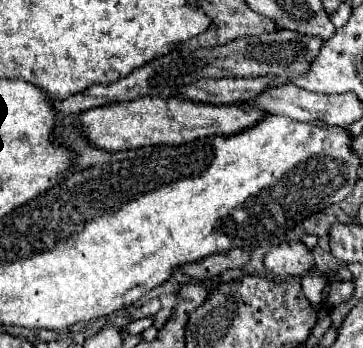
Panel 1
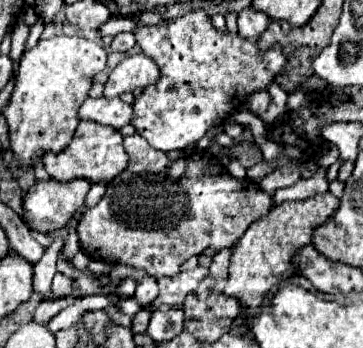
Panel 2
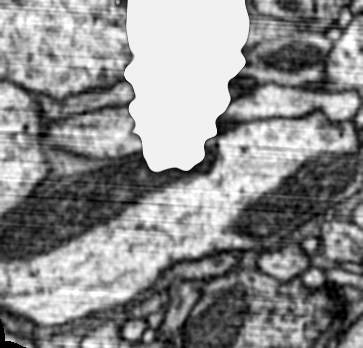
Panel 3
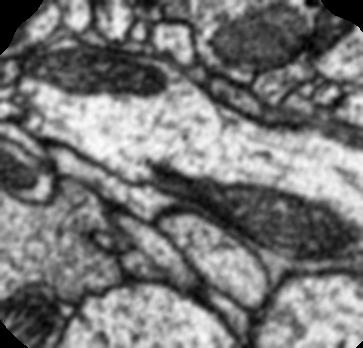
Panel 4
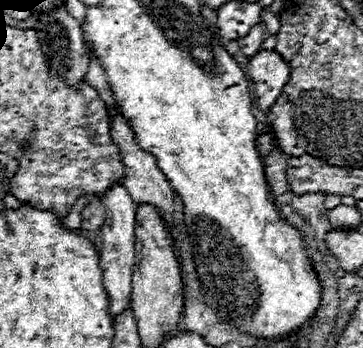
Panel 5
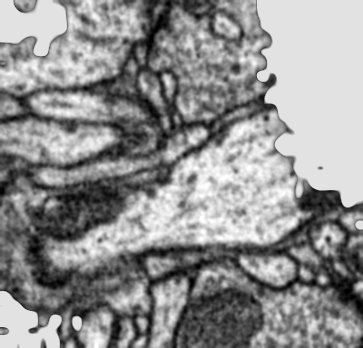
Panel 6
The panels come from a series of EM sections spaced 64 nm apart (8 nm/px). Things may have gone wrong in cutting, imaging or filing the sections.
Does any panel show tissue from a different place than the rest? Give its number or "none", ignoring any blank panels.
2

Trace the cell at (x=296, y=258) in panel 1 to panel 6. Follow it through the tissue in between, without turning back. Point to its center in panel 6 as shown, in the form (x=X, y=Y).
(x=275, y=271)

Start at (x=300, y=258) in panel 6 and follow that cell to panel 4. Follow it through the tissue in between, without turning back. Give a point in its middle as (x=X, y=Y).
(x=140, y=31)

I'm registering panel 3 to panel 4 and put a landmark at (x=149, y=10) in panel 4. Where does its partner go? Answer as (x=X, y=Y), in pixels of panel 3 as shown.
(x=318, y=271)

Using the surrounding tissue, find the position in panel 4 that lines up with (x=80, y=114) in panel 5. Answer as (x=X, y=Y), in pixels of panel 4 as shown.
(x=67, y=199)

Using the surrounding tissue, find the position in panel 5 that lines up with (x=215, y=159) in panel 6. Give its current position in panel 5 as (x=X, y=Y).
(x=164, y=142)

